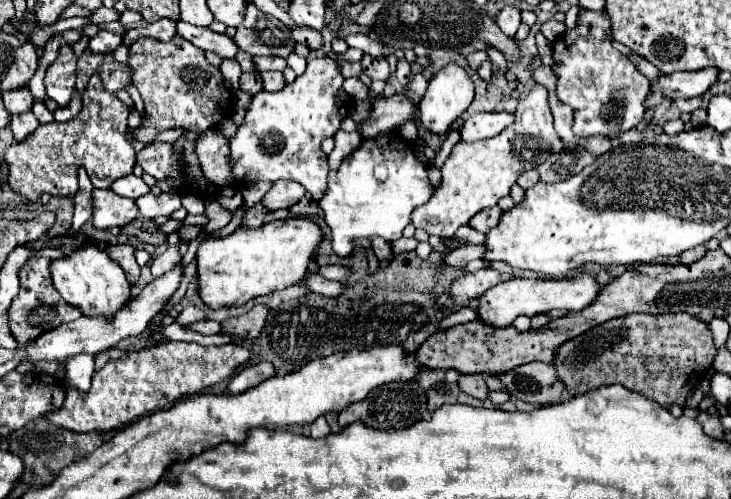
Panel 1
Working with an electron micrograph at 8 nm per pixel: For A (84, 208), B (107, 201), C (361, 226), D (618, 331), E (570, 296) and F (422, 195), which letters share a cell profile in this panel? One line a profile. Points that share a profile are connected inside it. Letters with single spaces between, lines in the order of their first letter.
A
B
C F
D
E

